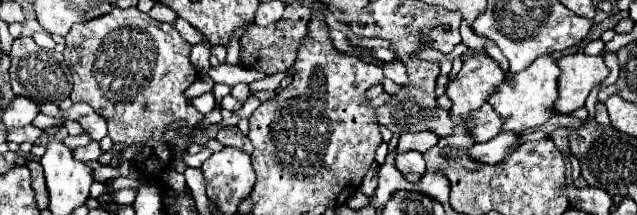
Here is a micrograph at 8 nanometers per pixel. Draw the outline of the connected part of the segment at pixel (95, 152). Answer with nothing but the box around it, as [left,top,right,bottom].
[75,142,103,162]

